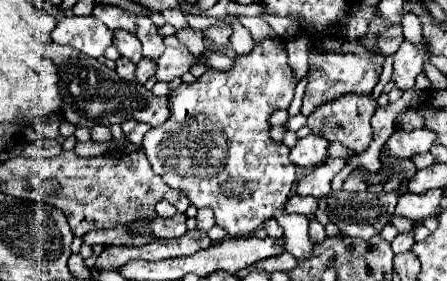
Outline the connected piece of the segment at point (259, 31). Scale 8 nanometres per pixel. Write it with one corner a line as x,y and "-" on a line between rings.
239,16
239,20
241,20
241,24
243,24
245,28
249,28
249,32
251,32
251,36
253,36
253,40
267,38
269,34
273,34
273,36
275,36
273,28
271,28
265,20
255,20
255,18
247,18
247,16

